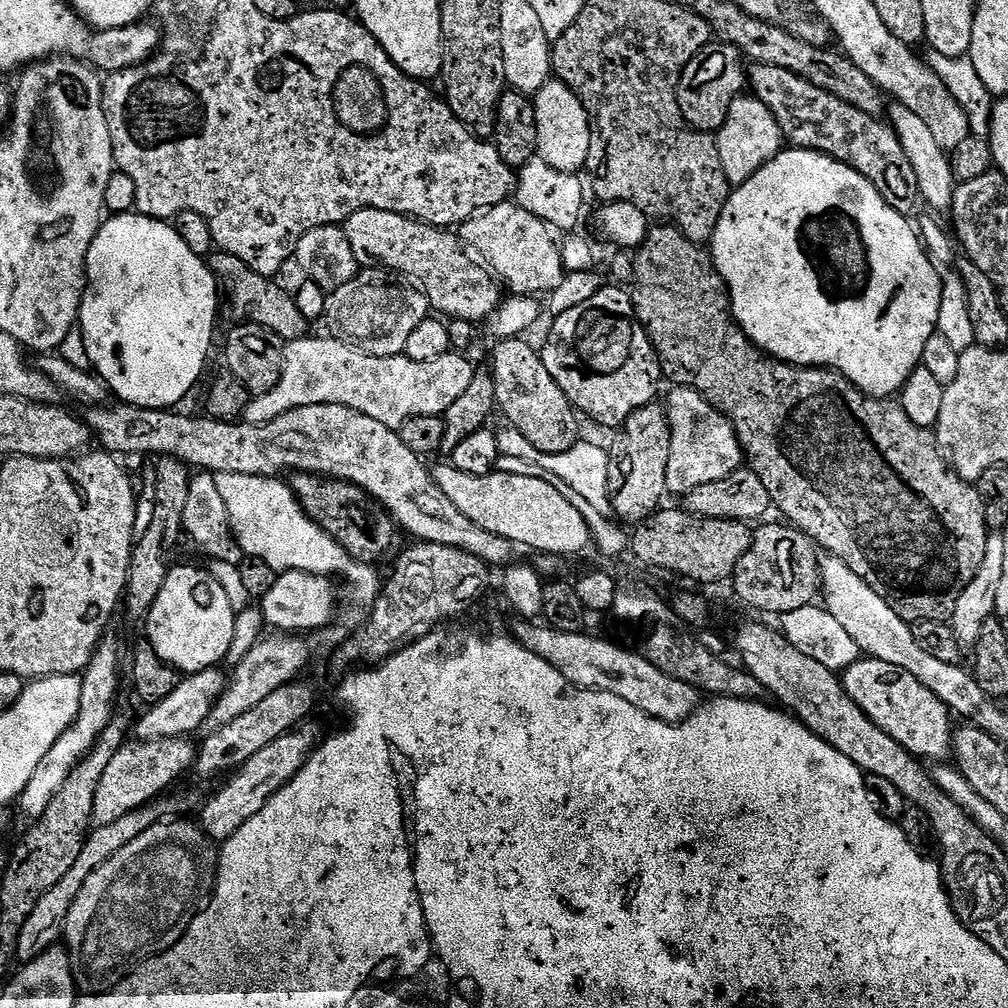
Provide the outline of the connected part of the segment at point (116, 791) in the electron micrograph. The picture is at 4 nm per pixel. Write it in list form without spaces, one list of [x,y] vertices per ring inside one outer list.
[[[175,736],[161,740],[136,740],[126,742],[114,754],[110,766],[102,773],[102,782],[98,782],[98,794],[94,794],[94,810],[92,823],[96,828],[110,826],[110,822],[118,822],[122,814],[130,814],[144,805],[153,803],[169,791],[168,787],[179,776],[193,771],[196,762],[195,743],[191,739]]]

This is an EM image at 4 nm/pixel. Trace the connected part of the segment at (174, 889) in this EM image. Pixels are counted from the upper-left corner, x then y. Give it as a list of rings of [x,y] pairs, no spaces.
[[[172,818],[167,822],[150,826],[150,830],[138,834],[138,838],[134,838],[134,842],[122,846],[122,850],[118,850],[118,854],[114,854],[106,862],[102,862],[102,866],[98,866],[94,870],[94,874],[90,874],[90,878],[86,878],[86,886],[82,886],[82,890],[78,890],[78,898],[74,898],[74,906],[70,906],[70,914],[64,923],[62,940],[72,962],[72,976],[76,980],[76,987],[83,995],[97,996],[110,991],[111,988],[121,984],[131,972],[136,971],[151,956],[160,956],[166,950],[173,948],[188,933],[190,922],[194,922],[194,918],[211,900],[212,892],[216,888],[216,870],[220,867],[220,853],[217,845],[211,837],[206,835],[199,823],[192,821],[191,824],[190,821],[184,819],[188,818]]]

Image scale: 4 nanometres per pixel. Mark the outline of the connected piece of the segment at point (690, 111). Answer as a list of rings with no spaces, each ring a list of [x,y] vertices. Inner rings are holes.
[[[713,42],[706,45],[697,56],[690,58],[690,62],[680,72],[680,81],[676,87],[678,110],[682,110],[682,118],[686,118],[695,132],[715,134],[726,122],[730,106],[734,106],[745,88],[745,57],[734,46]]]

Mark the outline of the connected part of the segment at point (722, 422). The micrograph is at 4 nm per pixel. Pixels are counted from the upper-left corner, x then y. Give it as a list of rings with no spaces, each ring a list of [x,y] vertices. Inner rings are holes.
[[[676,386],[671,390],[673,392],[666,399],[672,431],[666,482],[671,495],[683,498],[690,490],[706,486],[706,482],[718,482],[718,478],[726,478],[741,467],[742,449],[740,439],[736,436],[736,427],[705,398],[704,393],[683,386]]]

